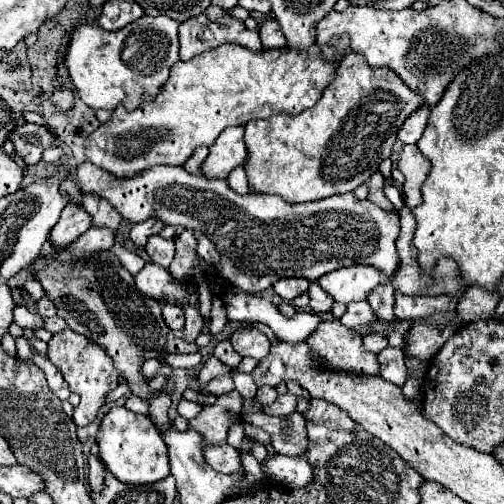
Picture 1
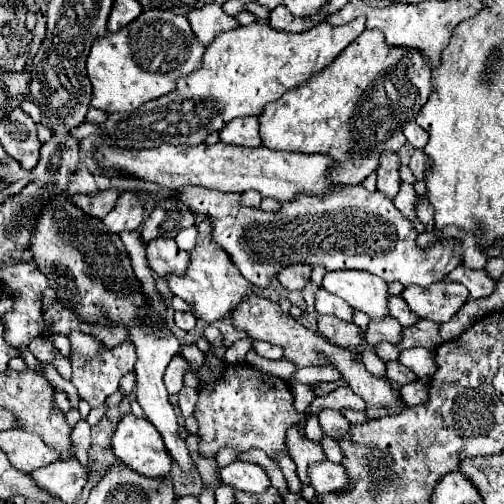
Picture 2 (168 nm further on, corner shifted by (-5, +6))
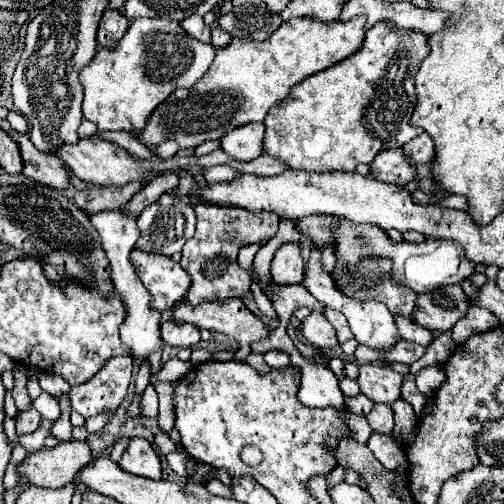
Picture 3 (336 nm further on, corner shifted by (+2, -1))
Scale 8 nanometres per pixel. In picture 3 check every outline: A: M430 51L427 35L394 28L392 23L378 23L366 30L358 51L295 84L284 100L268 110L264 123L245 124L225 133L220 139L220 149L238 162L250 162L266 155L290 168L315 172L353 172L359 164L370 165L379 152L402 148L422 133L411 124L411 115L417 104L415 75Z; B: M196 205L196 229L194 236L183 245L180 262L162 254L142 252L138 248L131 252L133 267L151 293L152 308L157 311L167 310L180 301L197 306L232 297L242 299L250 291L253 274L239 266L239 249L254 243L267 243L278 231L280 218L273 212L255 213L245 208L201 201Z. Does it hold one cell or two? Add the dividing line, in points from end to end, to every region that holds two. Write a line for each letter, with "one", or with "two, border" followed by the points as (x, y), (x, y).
A: two, border (264, 123), (263, 139), (263, 154)
B: two, border (180, 262), (180, 267), (190, 279), (190, 283), (181, 298), (182, 300)

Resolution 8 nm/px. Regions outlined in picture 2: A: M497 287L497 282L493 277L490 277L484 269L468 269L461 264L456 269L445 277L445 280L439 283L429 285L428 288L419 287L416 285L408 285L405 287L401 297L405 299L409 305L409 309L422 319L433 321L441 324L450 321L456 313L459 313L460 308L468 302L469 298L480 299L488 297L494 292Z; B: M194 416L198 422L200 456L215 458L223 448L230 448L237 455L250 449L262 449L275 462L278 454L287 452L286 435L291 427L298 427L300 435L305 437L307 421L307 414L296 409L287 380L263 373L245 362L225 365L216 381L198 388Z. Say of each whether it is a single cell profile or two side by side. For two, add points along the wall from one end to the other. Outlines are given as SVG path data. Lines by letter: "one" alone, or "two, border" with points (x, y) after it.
A: two, border (445, 280), (459, 282), (467, 290), (469, 297)
B: one

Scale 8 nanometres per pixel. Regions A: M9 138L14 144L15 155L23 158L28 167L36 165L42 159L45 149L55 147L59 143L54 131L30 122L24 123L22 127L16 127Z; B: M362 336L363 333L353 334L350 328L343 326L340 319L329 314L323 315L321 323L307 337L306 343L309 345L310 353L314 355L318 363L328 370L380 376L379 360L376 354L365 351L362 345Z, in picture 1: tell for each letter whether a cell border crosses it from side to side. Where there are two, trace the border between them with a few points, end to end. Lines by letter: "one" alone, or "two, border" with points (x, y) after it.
A: one
B: one

